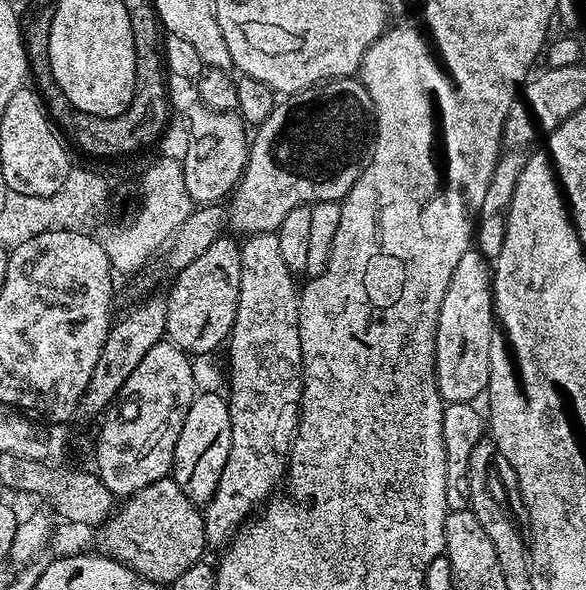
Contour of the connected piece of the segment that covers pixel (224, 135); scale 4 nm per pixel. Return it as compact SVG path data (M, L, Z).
M194 99L193 104L187 102L181 112L185 115L185 156L180 157L183 170L183 182L194 205L204 206L224 201L237 187L237 181L241 178L241 172L245 169L245 163L249 157L250 137L245 136L247 125L236 111L216 112L214 108L208 108L202 100Z

